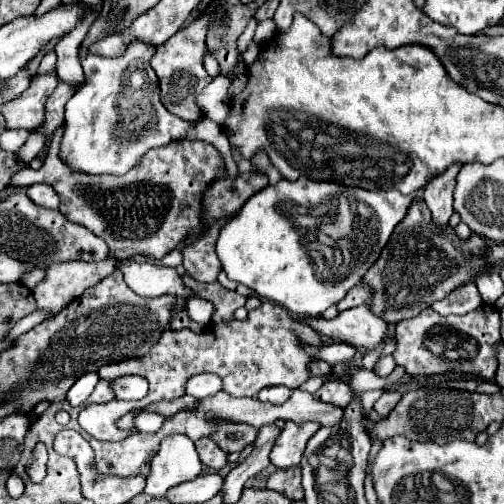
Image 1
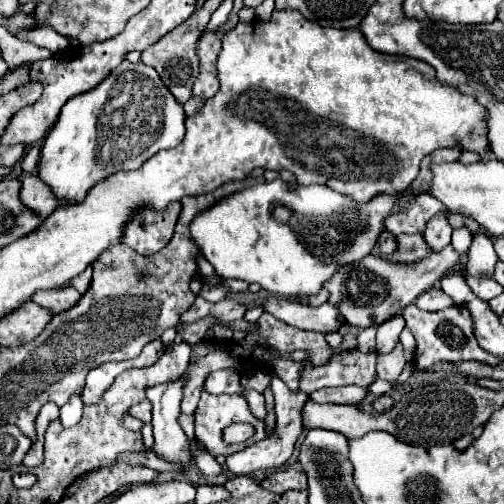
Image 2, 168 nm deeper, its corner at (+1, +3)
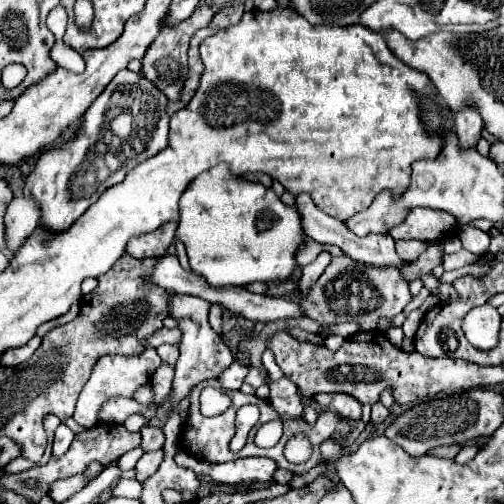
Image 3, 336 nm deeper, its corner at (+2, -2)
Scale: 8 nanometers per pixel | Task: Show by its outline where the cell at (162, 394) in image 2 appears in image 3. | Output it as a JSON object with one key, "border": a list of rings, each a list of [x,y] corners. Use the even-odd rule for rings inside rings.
{"border":[[[173,293],[169,299],[169,315],[177,321],[179,331],[181,331],[181,355],[175,367],[175,379],[173,379],[173,389],[171,389],[171,407],[167,415],[179,405],[181,399],[185,399],[191,389],[211,377],[219,377],[231,363],[233,363],[233,353],[229,347],[221,341],[221,337],[211,329],[207,315],[209,315],[209,301],[203,301],[201,297],[191,297],[191,295],[177,295]]]}

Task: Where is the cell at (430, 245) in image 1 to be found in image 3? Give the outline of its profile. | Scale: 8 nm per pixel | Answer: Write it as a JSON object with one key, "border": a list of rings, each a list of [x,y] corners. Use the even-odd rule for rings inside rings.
{"border":[[[397,241],[395,243],[395,249],[403,261],[413,261],[415,257],[419,257],[419,253],[425,251],[425,247],[427,245],[423,241]]]}

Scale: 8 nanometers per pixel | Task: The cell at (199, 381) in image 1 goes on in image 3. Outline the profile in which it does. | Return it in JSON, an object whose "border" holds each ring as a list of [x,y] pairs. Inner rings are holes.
{"border":[[[235,361],[227,371],[221,373],[219,381],[221,381],[221,385],[223,385],[225,389],[239,389],[241,383],[243,383],[243,379],[245,379],[245,375],[247,375],[247,371],[249,371],[247,367],[243,367],[243,365],[239,365],[239,363]]]}

